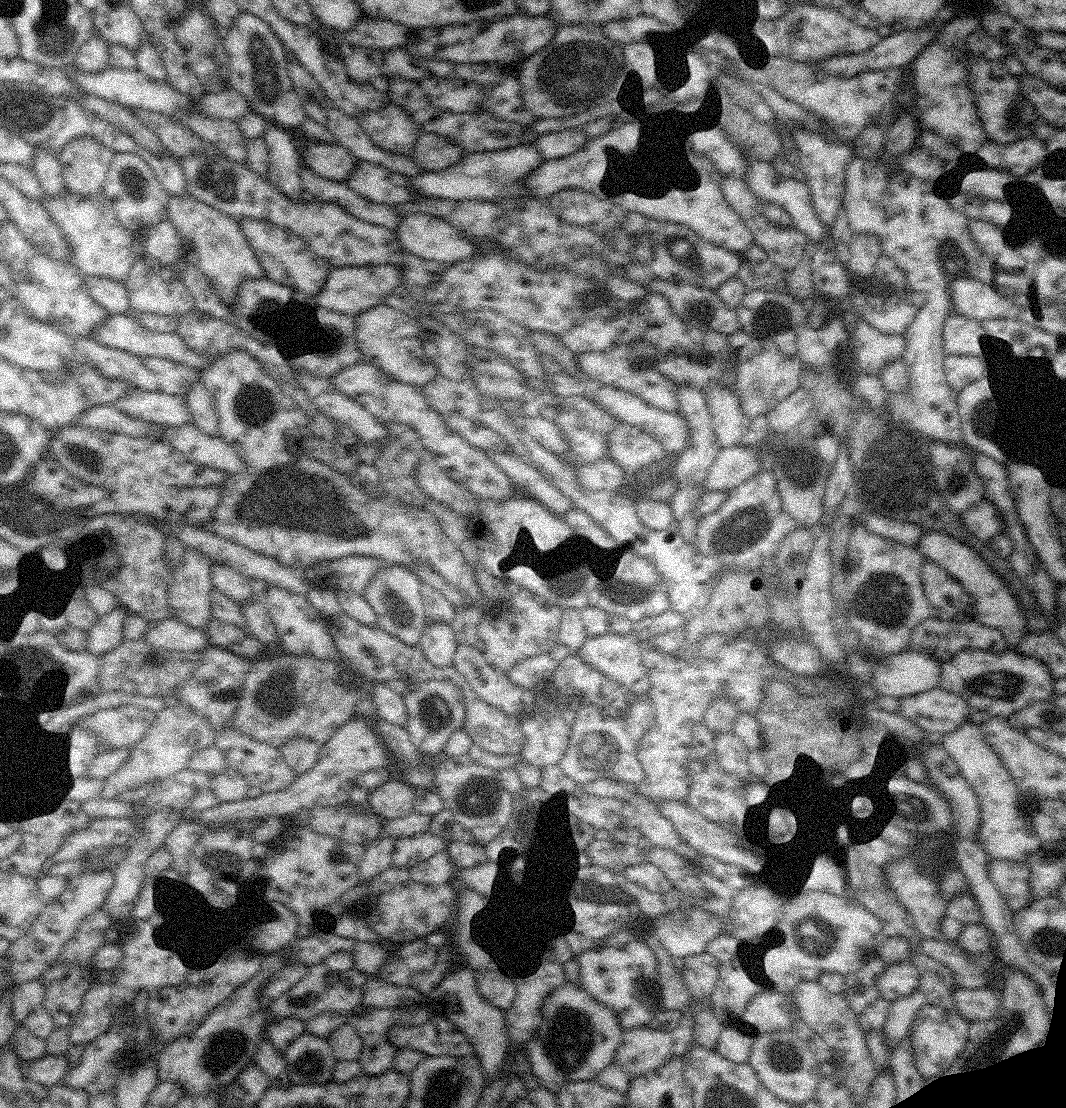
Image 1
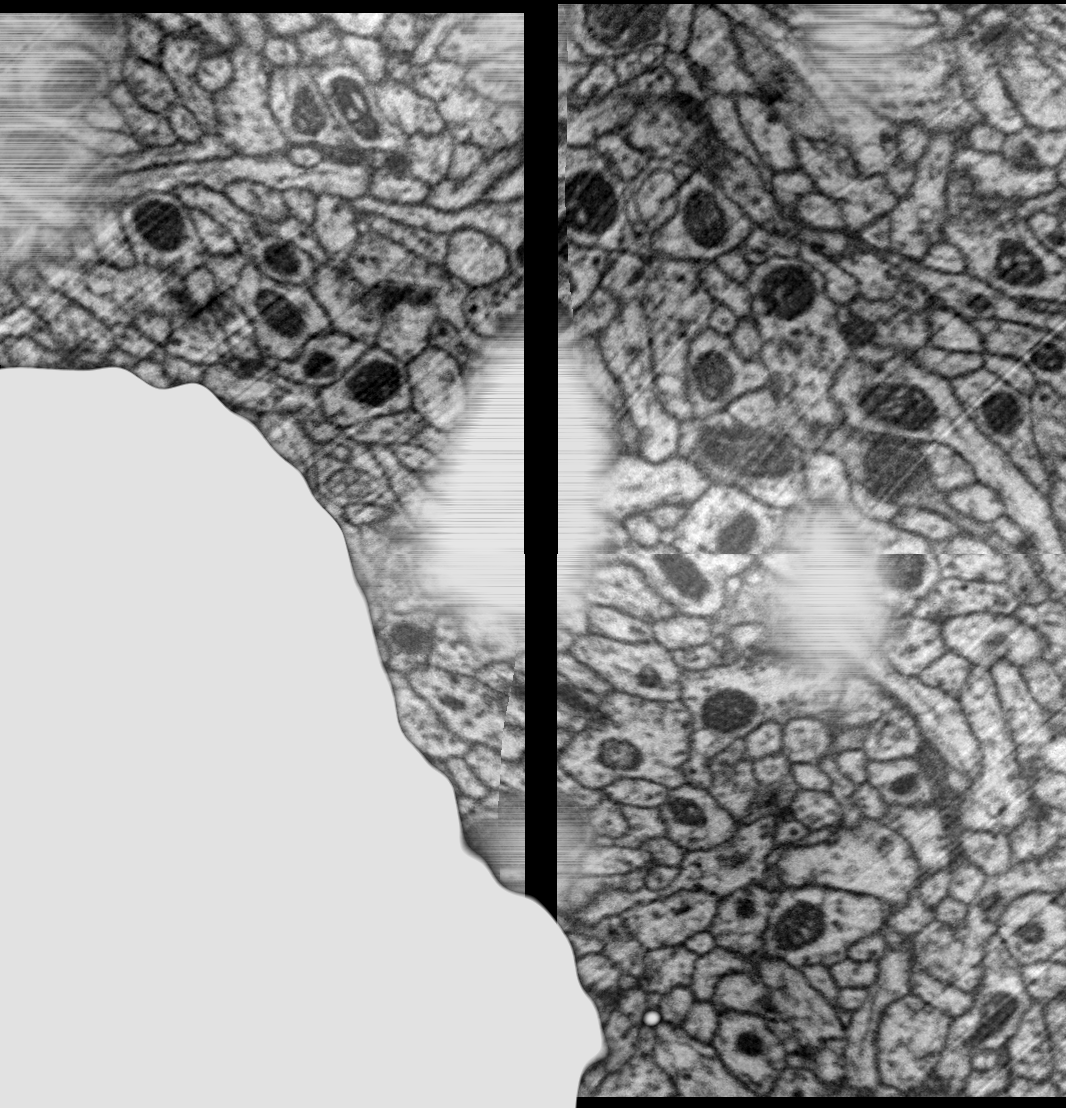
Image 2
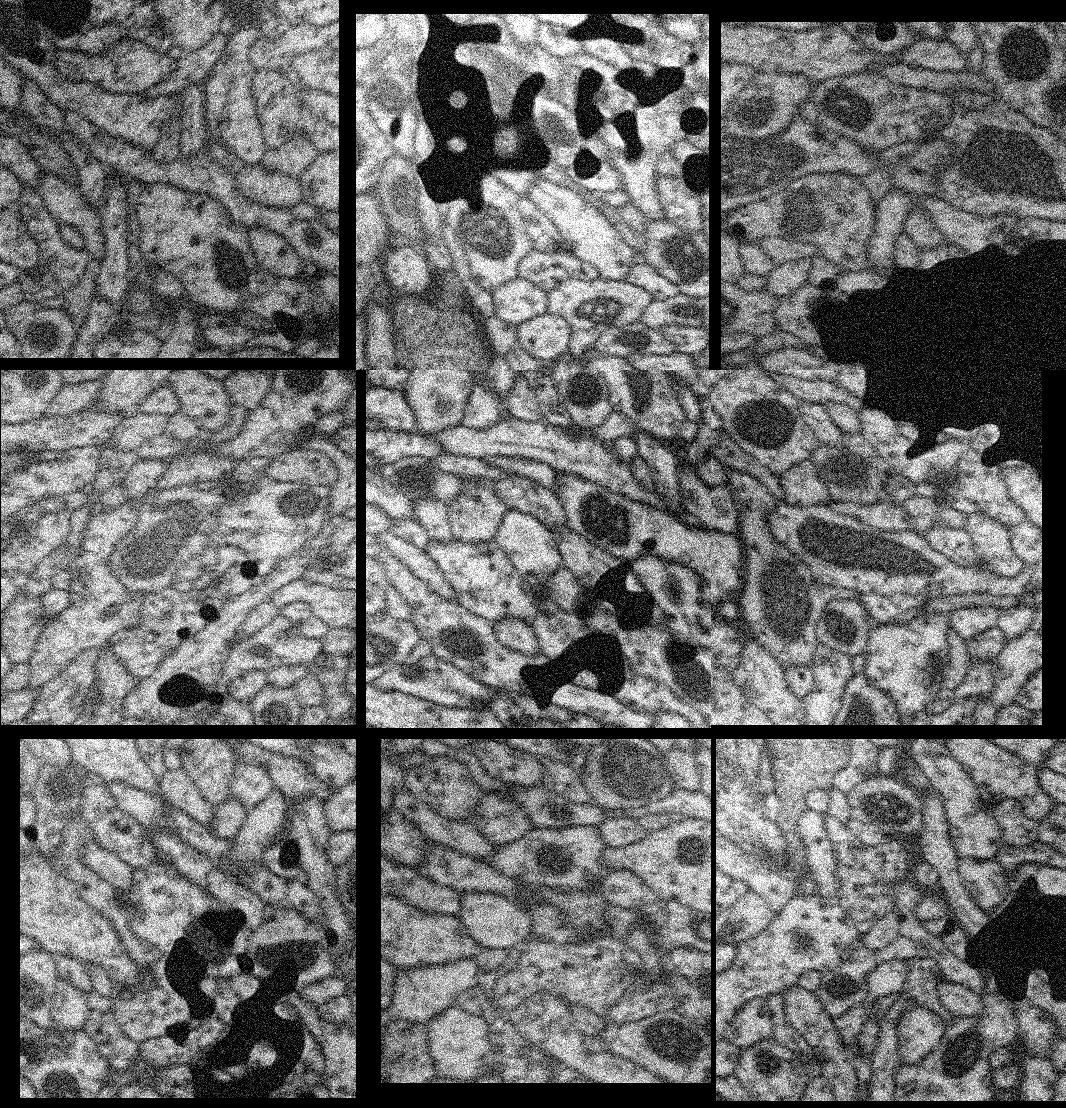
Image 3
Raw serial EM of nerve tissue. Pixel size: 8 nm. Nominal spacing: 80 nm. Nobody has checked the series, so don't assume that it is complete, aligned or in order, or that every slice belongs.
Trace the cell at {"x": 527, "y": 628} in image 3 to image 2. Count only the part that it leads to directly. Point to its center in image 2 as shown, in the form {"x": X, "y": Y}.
{"x": 128, "y": 339}

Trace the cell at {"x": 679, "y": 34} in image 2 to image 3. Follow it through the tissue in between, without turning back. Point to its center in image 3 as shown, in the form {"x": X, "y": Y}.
{"x": 682, "y": 763}

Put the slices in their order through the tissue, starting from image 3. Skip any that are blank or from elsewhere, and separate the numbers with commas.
3, 1, 2

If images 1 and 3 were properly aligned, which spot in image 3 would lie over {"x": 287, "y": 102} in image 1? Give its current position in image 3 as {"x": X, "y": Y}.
{"x": 663, "y": 416}

